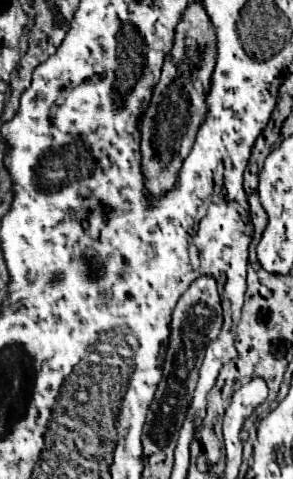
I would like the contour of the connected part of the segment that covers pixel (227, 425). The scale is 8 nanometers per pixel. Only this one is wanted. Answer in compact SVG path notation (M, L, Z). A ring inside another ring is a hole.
M254 377L246 385L242 385L234 395L232 403L226 409L224 415L224 443L226 443L226 459L228 455L234 455L234 447L242 447L240 443L240 429L246 417L252 415L252 411L268 397L266 381L260 377Z

